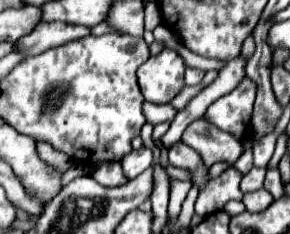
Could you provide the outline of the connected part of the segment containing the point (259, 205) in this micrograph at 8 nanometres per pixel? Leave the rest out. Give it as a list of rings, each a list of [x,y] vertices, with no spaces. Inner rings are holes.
[[[258,189],[258,191],[246,193],[242,201],[244,201],[244,205],[246,205],[246,209],[250,213],[260,213],[260,211],[264,211],[274,201],[274,197],[266,189]]]

